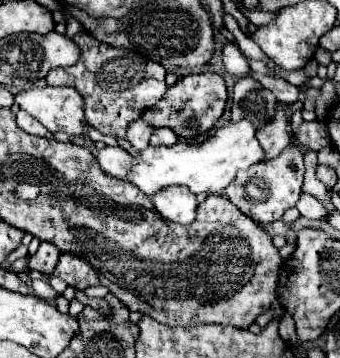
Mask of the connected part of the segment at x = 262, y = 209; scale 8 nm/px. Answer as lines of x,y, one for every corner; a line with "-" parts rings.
288,146
282,150
280,156
276,156
274,160
266,160
266,162
258,162
254,166
250,166
246,172
238,172
238,176
234,178
234,182
230,182
230,186
226,186
226,196
228,200
242,210
248,218
260,222
260,224
270,224
282,218
282,214
296,206
298,196
300,196
300,188
302,188
302,178
304,178
304,160
302,160
302,152
298,146

